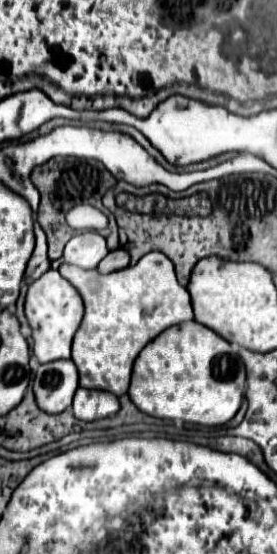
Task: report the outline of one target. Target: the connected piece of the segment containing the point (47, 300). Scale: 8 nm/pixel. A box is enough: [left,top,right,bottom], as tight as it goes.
[24,269,84,363]

